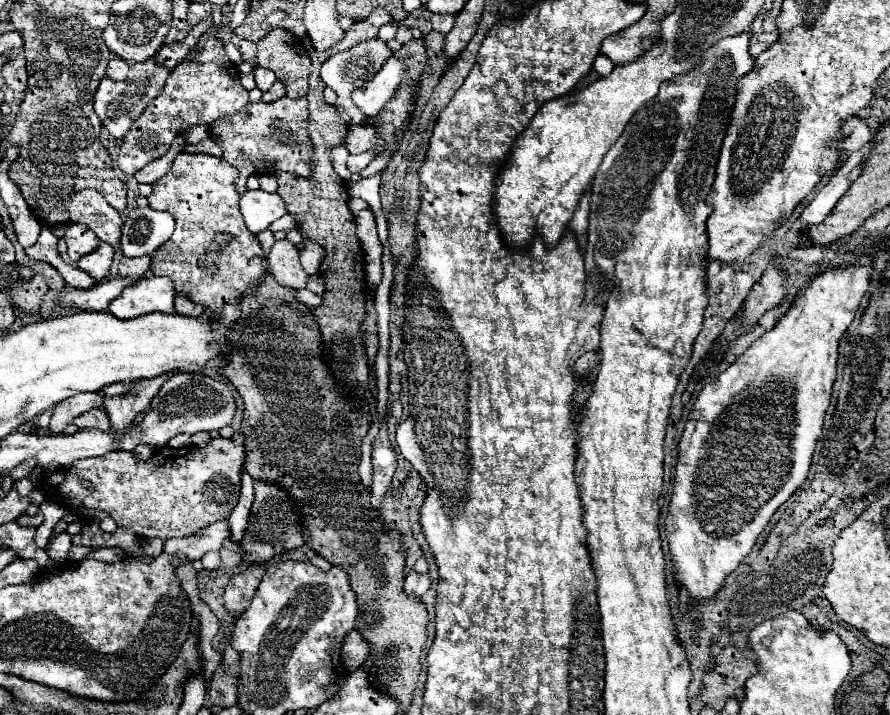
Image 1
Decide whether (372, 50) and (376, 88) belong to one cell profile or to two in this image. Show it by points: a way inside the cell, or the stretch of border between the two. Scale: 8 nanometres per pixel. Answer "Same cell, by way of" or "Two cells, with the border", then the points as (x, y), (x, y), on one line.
Two cells, with the border (367, 117), (354, 104), (351, 95), (354, 93), (354, 90), (363, 88), (376, 74), (379, 74), (382, 66), (393, 55)

